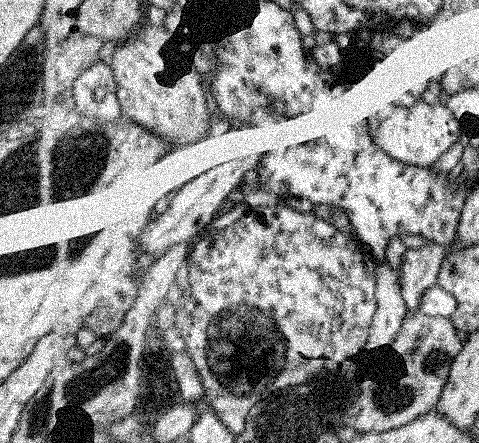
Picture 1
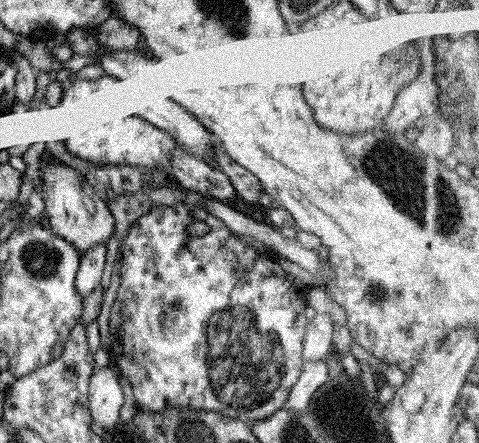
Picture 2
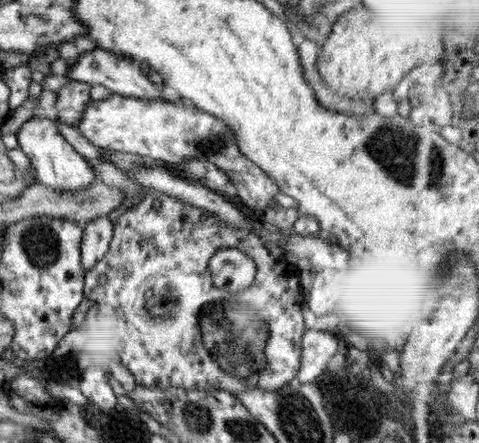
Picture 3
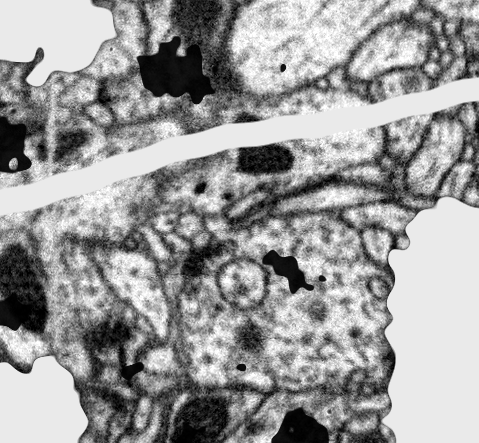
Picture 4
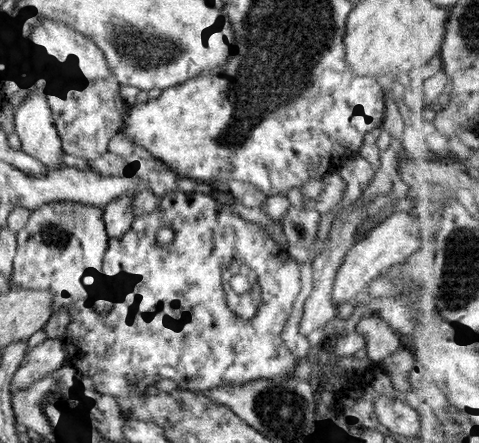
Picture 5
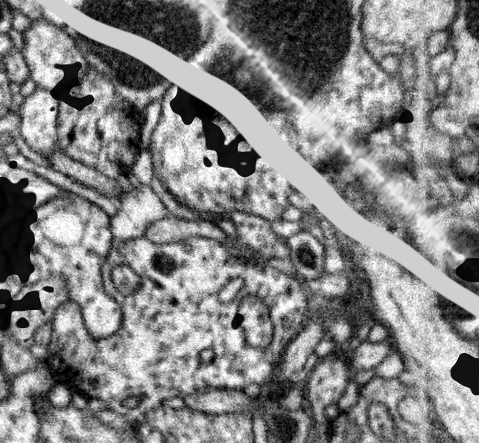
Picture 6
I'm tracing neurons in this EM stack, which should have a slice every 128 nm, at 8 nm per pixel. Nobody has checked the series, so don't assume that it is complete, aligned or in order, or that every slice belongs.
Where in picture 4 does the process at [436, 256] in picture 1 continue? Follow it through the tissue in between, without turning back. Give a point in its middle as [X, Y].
[442, 143]

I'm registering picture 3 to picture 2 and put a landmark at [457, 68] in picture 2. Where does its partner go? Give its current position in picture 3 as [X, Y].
[458, 56]

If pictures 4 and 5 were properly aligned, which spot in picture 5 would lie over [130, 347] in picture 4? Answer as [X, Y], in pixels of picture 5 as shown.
[354, 333]

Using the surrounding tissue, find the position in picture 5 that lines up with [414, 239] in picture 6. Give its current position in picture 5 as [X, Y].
[401, 234]

